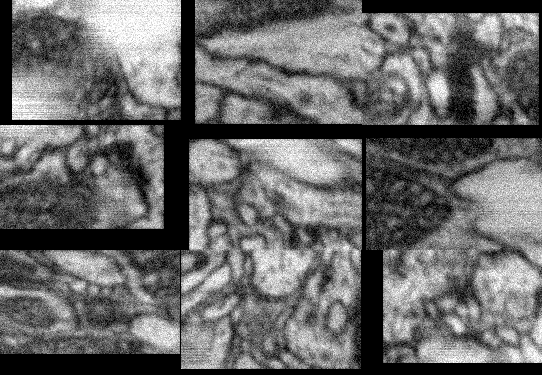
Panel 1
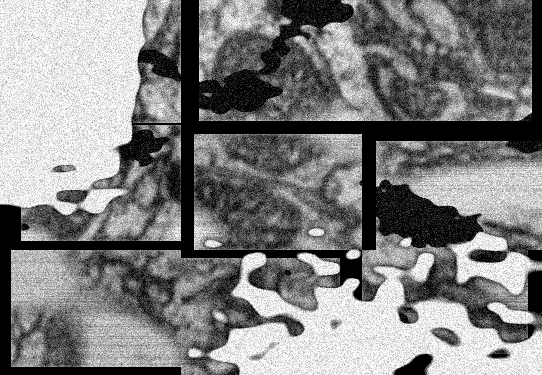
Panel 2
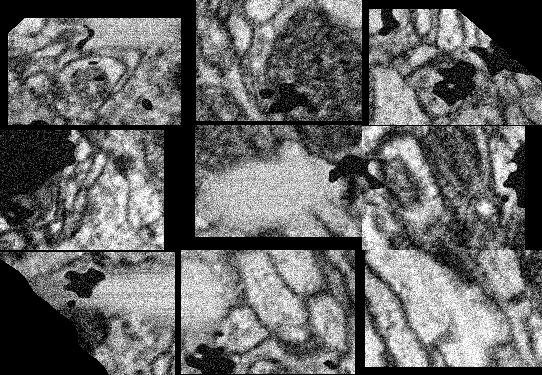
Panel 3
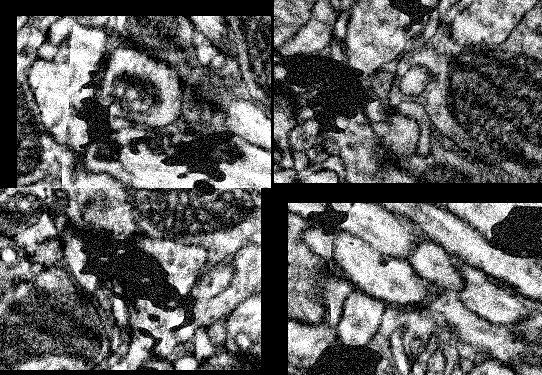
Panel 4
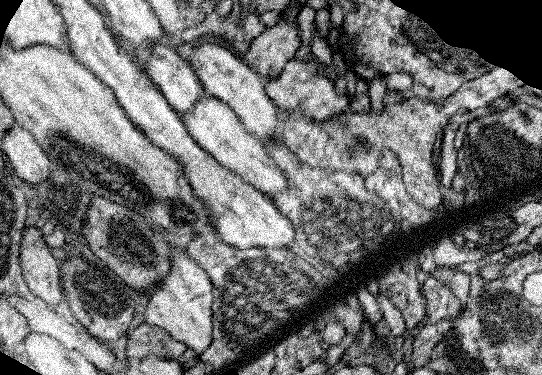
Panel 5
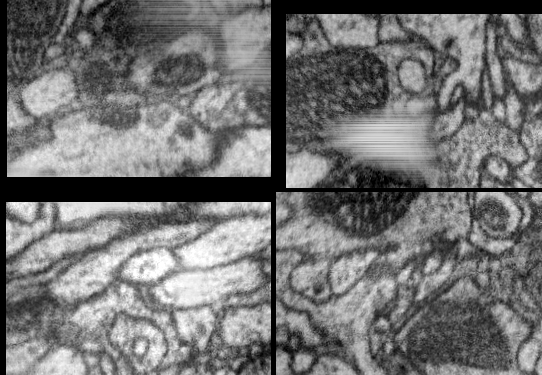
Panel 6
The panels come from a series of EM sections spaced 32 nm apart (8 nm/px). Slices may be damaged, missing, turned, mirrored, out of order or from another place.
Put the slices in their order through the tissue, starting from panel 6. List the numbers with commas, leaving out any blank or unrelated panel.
6, 3, 4, 5, 1, 2

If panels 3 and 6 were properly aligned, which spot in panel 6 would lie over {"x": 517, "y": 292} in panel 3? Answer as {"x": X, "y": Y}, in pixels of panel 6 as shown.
{"x": 18, "y": 103}

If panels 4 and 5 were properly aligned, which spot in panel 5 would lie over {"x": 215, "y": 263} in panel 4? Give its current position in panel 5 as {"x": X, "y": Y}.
{"x": 357, "y": 167}

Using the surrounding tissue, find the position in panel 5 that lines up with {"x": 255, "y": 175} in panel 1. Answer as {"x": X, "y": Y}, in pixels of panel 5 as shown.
{"x": 186, "y": 27}

